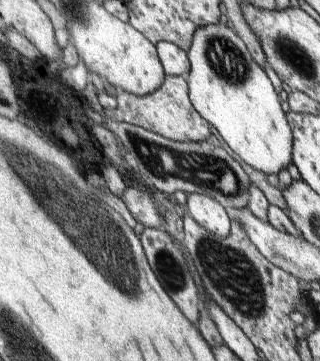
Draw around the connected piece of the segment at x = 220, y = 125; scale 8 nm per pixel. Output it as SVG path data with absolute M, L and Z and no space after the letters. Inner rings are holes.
M216 23L197 28L187 55L191 64L186 75L189 82L189 97L198 114L212 126L223 145L240 162L266 174L278 174L292 160L293 134L286 114L280 106L282 101L274 90L266 71L252 58L244 41L229 24Z

